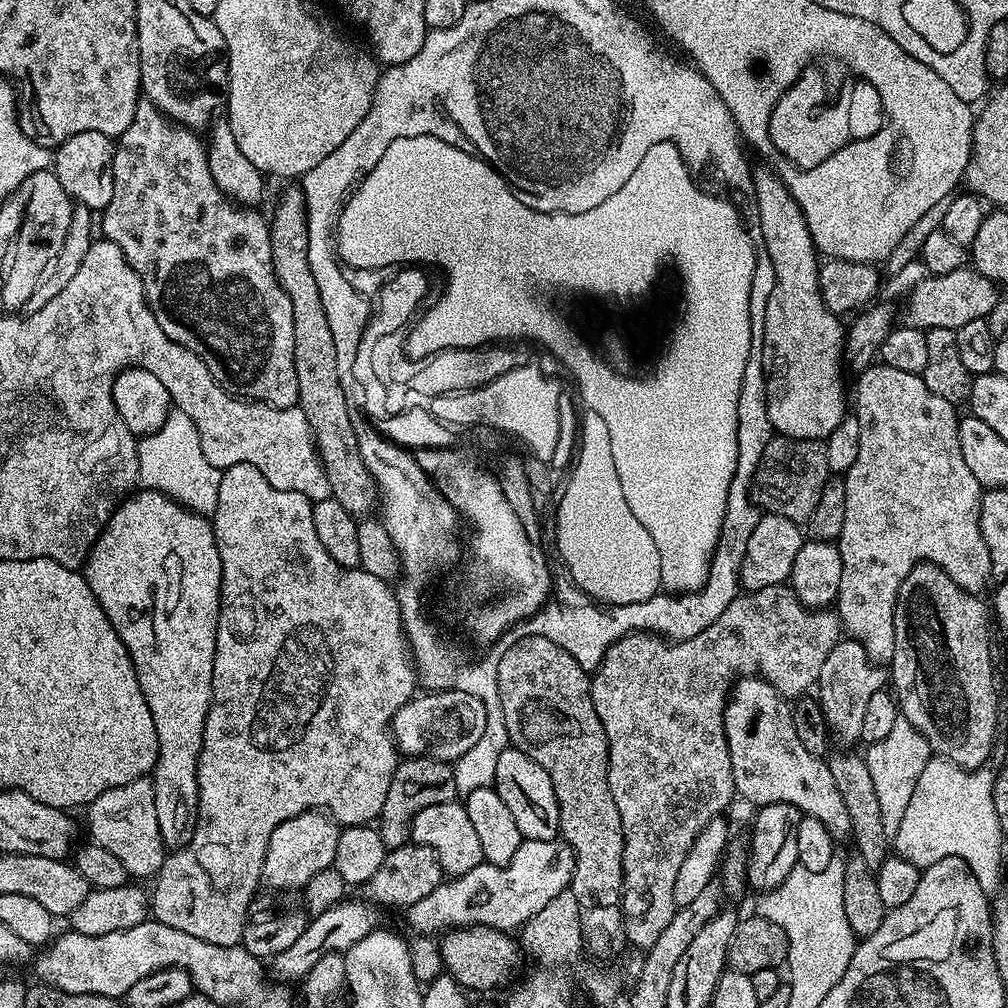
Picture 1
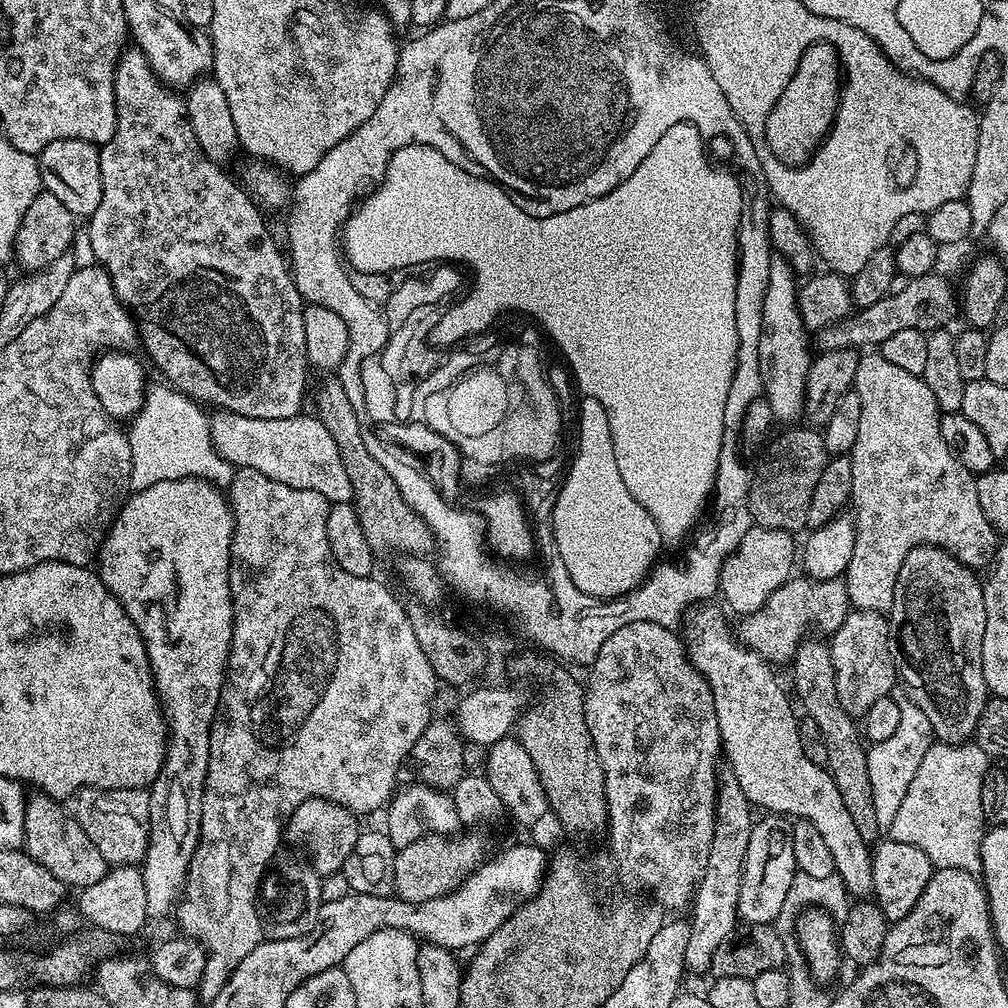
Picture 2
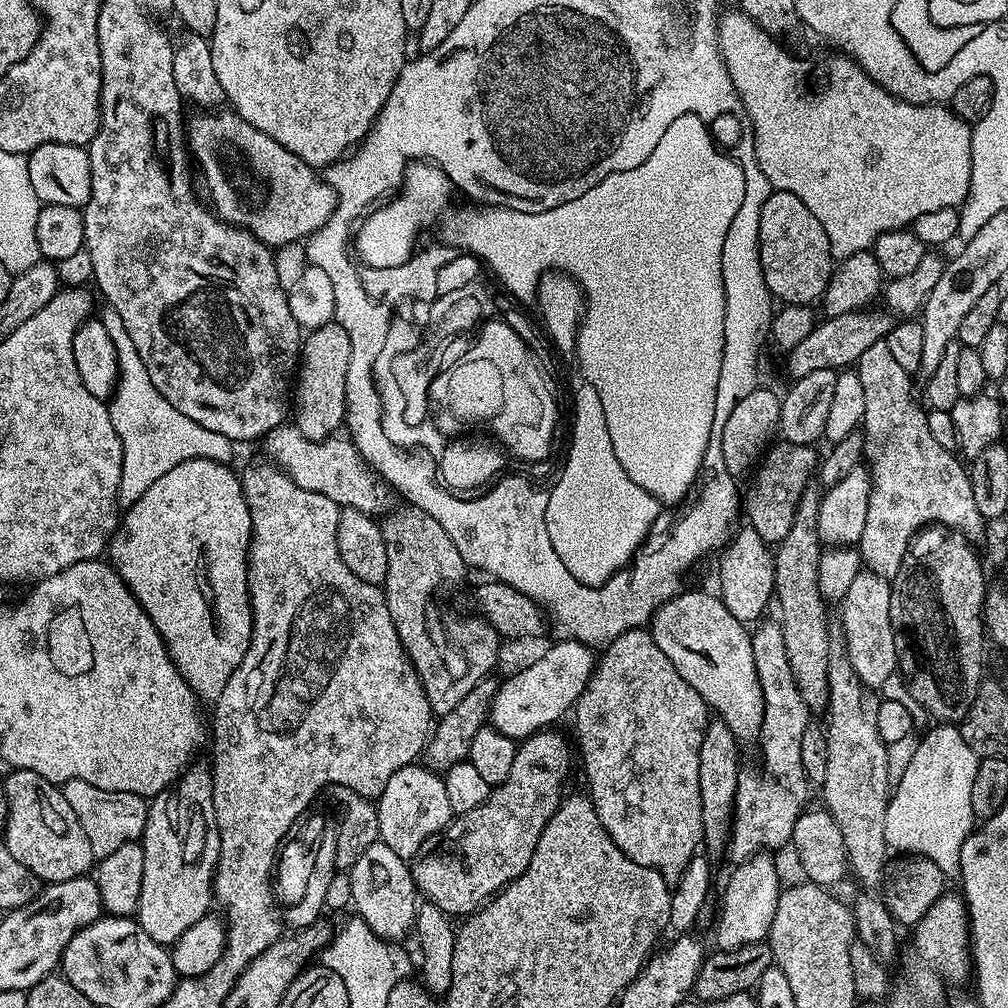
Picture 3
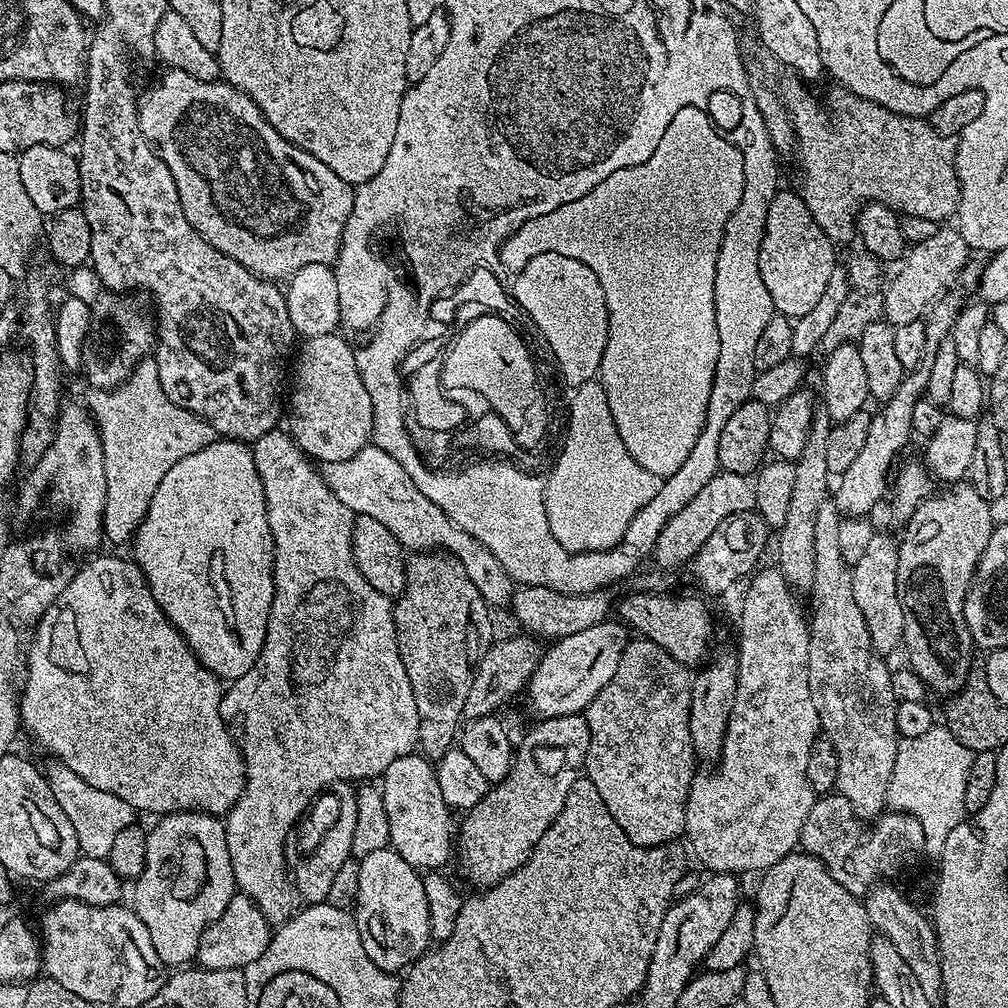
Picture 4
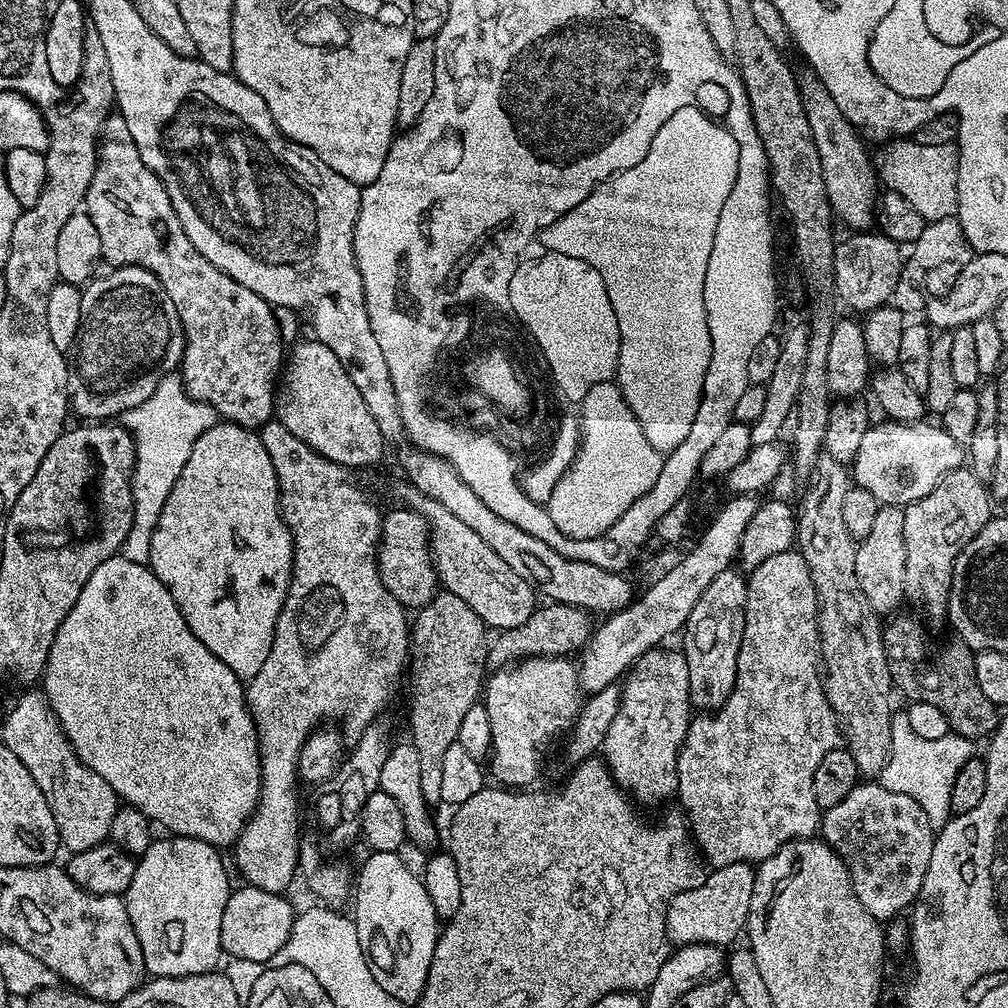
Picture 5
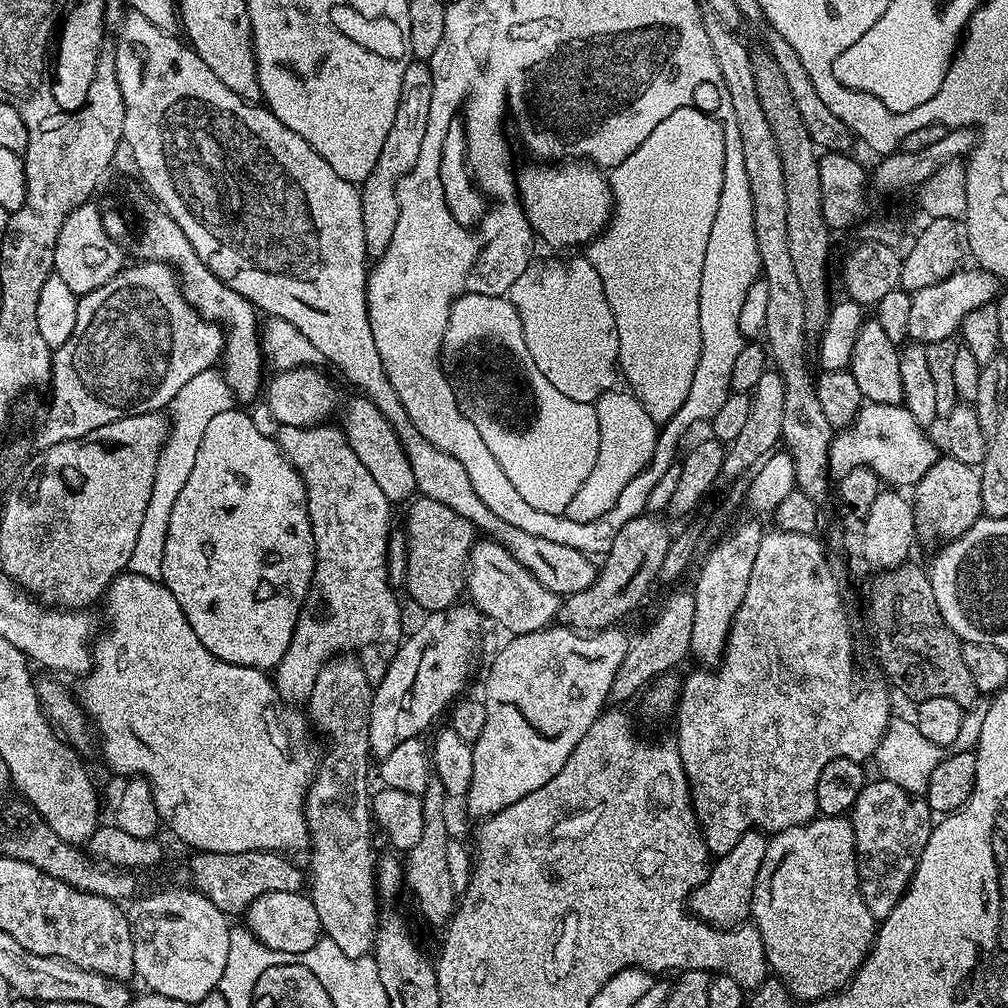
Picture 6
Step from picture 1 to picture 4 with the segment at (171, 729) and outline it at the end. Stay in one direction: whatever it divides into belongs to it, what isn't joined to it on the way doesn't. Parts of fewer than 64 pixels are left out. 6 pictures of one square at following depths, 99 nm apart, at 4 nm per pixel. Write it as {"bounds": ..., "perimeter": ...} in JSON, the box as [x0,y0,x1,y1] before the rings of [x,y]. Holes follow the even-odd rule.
{"bounds":[130,438,276,966],"perimeter":[[[218,438],[210,446],[202,446],[202,450],[194,450],[194,454],[186,454],[179,462],[174,462],[166,474],[162,474],[162,482],[154,490],[150,498],[150,506],[146,510],[146,518],[141,522],[140,529],[130,545],[131,559],[138,565],[144,575],[144,581],[148,583],[148,589],[154,594],[154,602],[166,614],[166,618],[184,636],[188,648],[200,659],[200,664],[212,672],[224,682],[231,682],[242,678],[254,662],[258,662],[258,654],[262,650],[262,642],[266,638],[266,626],[270,618],[270,606],[274,600],[274,578],[272,567],[276,551],[274,550],[274,538],[270,534],[270,522],[266,518],[266,494],[262,490],[262,478],[258,478],[258,470],[254,466],[252,449],[247,443]],[[169,812],[147,829],[146,866],[134,881],[137,918],[150,930],[150,942],[166,966],[184,966],[198,950],[202,934],[237,895],[224,825],[207,812]]]}

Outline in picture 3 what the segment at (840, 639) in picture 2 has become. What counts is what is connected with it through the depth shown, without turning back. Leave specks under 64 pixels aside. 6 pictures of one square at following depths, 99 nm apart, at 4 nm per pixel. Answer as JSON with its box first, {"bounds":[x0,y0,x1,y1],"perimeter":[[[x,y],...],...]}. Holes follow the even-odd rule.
{"bounds":[842,570,897,690],"perimeter":[[[861,570],[858,578],[846,590],[842,607],[844,614],[844,633],[842,639],[848,654],[850,666],[854,666],[854,674],[862,684],[867,684],[873,690],[883,689],[886,678],[897,671],[896,635],[892,629],[890,618],[890,598],[892,585],[877,572]]]}

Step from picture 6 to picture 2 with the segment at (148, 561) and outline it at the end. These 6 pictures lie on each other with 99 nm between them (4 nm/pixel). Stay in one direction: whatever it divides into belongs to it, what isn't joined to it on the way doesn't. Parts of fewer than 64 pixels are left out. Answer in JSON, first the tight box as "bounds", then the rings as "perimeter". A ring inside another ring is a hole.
{"bounds":[126,383,234,492],"perimeter":[[[159,383],[147,385],[144,405],[126,428],[132,460],[131,491],[141,492],[146,490],[146,486],[154,486],[154,482],[166,482],[187,476],[209,480],[217,488],[227,489],[232,483],[234,465],[226,462],[226,458],[222,458],[222,454],[214,450],[209,413],[183,392],[176,391],[167,383]]]}

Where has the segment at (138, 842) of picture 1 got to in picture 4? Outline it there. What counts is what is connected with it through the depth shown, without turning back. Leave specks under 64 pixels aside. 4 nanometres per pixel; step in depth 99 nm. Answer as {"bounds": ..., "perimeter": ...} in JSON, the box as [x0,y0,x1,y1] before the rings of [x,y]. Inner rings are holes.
{"bounds":[46,762,134,860],"perimeter":[[[52,762],[52,765],[46,768],[46,775],[50,794],[54,794],[54,802],[62,806],[66,818],[70,818],[70,826],[74,826],[74,834],[78,834],[80,855],[107,860],[114,837],[134,822],[134,809],[126,802],[122,802],[118,794],[110,794],[106,790],[90,786],[65,764]]]}

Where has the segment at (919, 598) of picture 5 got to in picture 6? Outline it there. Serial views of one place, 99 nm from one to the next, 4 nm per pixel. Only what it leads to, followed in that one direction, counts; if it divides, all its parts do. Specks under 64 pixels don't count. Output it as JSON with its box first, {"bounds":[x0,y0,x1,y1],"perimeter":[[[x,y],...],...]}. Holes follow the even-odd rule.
{"bounds":[914,455,982,542],"perimeter":[[[941,455],[926,470],[920,483],[914,489],[914,513],[916,527],[928,536],[937,536],[940,542],[947,542],[961,536],[982,515],[982,482],[979,471],[966,462],[958,462],[953,456]]]}

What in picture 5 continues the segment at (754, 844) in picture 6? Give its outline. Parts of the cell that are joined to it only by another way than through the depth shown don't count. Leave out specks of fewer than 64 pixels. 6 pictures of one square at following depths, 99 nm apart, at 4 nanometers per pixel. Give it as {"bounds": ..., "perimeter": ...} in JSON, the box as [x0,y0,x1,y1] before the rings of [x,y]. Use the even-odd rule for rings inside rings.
{"bounds":[664,862,756,946],"perimeter":[[[734,862],[730,866],[712,868],[702,886],[679,892],[668,904],[664,931],[673,945],[718,944],[728,946],[736,935],[745,931],[750,914],[750,898],[754,894],[756,868],[751,863]]]}

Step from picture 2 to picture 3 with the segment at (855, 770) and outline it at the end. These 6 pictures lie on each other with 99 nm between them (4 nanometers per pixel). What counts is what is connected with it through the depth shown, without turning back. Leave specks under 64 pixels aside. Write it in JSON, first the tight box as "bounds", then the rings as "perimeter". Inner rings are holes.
{"bounds":[773,484,832,711],"perimeter":[[[814,484],[803,491],[795,511],[794,525],[777,545],[773,555],[776,602],[780,604],[780,625],[783,644],[795,676],[795,684],[802,694],[809,711],[823,711],[829,698],[829,654],[832,634],[828,630],[827,603],[818,586],[818,566],[824,551],[823,541],[818,534],[818,510],[822,498],[821,489]]]}

